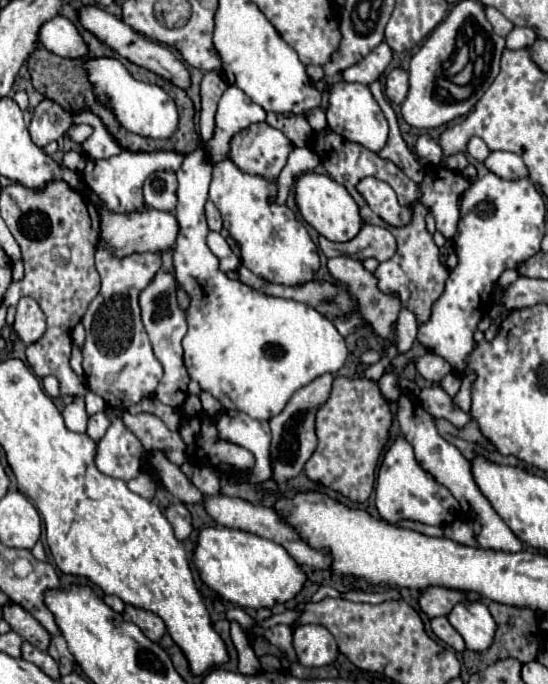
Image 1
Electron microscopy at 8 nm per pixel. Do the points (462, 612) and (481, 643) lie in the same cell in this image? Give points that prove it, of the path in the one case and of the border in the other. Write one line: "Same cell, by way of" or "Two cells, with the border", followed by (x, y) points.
Same cell, by way of (467, 631)

